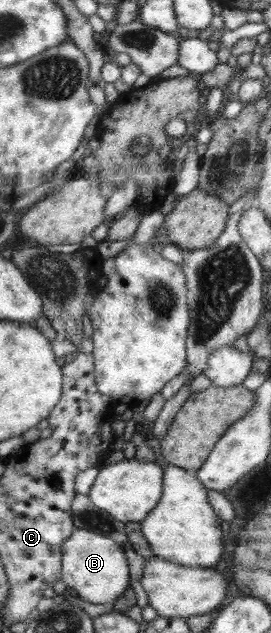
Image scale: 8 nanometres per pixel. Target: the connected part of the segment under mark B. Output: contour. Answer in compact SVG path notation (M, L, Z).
M75 529L62 543L62 580L89 603L114 603L129 588L130 571L123 547L114 536Z

